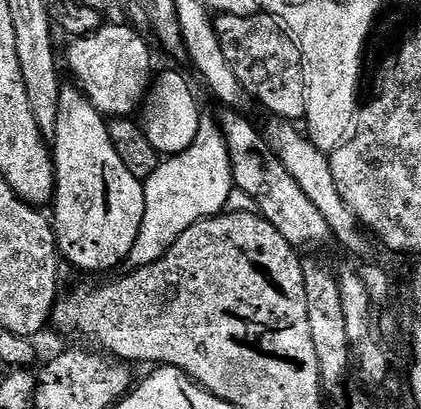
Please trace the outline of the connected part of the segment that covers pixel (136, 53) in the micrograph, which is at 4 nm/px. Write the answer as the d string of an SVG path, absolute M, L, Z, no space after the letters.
M106 24L104 27L101 28L98 32L94 32L90 36L86 36L85 38L74 38L71 39L67 43L68 46L68 66L66 62L66 70L73 74L75 85L79 86L81 90L83 90L85 96L87 96L90 101L94 104L94 108L99 110L101 114L107 116L109 119L114 118L126 118L136 113L143 107L144 98L148 94L148 87L152 85L154 81L154 69L152 70L152 54L148 51L148 46L144 43L144 38L142 35L139 34L136 30L131 30L128 26L112 26L112 24Z

